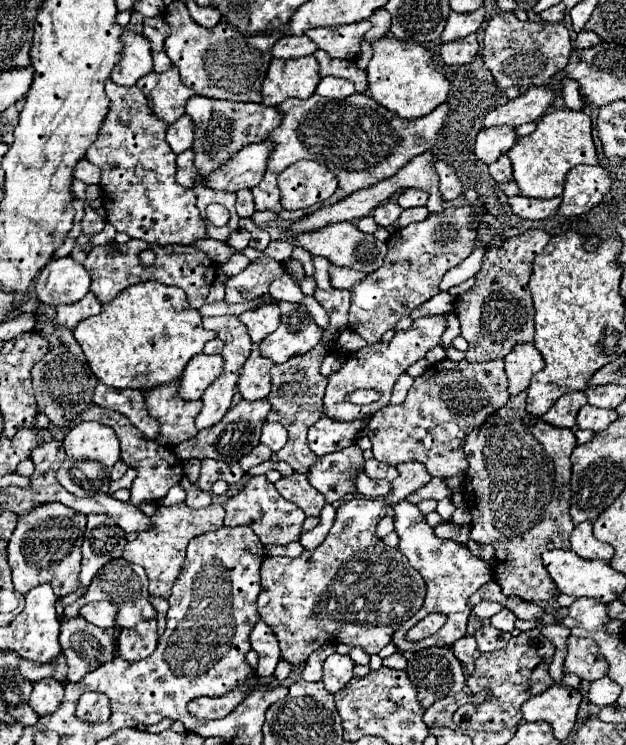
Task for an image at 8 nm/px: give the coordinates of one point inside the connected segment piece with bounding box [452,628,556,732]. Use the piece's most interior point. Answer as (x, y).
(519, 671)

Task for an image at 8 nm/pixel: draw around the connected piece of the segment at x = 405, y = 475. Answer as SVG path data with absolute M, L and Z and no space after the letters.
M404 462L398 466L398 478L392 480L392 490L386 498L400 498L400 496L408 496L412 492L416 492L418 488L422 488L424 484L428 484L432 476L428 474L428 470L424 468L424 464L420 462Z

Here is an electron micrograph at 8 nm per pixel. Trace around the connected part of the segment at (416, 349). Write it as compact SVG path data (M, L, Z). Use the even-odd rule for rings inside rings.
M434 314L434 316L416 318L408 330L396 332L390 342L378 342L378 344L366 346L366 348L358 350L356 354L352 354L346 360L346 364L328 378L328 386L326 386L326 394L324 394L324 414L334 418L334 420L354 420L354 418L364 418L366 414L374 414L376 410L384 408L388 404L388 400L390 400L392 386L398 380L398 376L402 372L406 372L410 364L424 358L424 354L430 348L440 344L440 336L446 330L446 316L448 314ZM358 388L374 388L374 390L378 390L380 400L374 402L374 404L368 404L368 406L350 404L346 400L346 394L352 392L352 390L358 390Z

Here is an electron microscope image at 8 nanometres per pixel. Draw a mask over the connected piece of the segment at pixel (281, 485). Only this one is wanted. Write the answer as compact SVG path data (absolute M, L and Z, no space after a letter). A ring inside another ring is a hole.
M296 472L292 476L280 478L276 482L276 490L282 494L282 498L294 502L306 516L318 516L322 506L326 504L324 496L320 496L320 492L310 486L308 478Z

